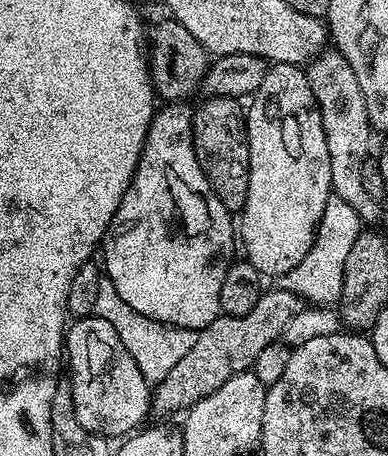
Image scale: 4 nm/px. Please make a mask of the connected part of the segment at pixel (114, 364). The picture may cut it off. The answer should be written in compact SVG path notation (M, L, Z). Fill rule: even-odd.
M97 318L75 319L69 325L64 348L68 353L72 402L76 406L80 424L86 430L99 434L130 434L135 431L136 426L143 423L142 416L151 415L152 385L140 372L140 366L134 365L132 354L124 350L120 334L112 330L109 322Z

